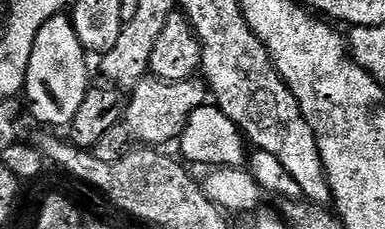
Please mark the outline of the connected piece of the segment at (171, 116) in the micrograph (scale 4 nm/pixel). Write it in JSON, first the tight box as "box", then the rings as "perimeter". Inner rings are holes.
{"box":[123,77,209,147],"perimeter":[[[146,77],[132,89],[131,96],[133,97],[126,102],[123,113],[124,126],[136,140],[141,140],[138,142],[151,147],[161,147],[169,140],[176,140],[189,114],[208,102],[209,87],[204,80],[197,77],[173,82]]]}

